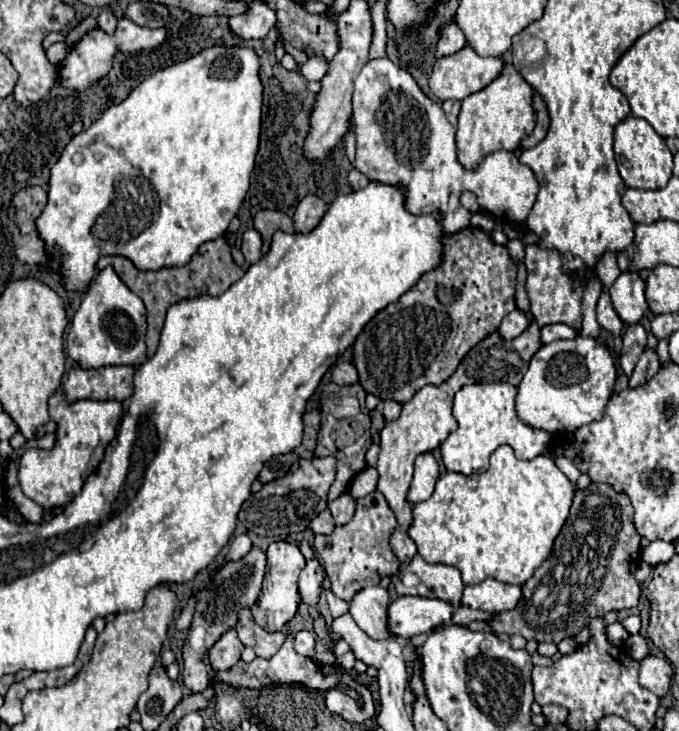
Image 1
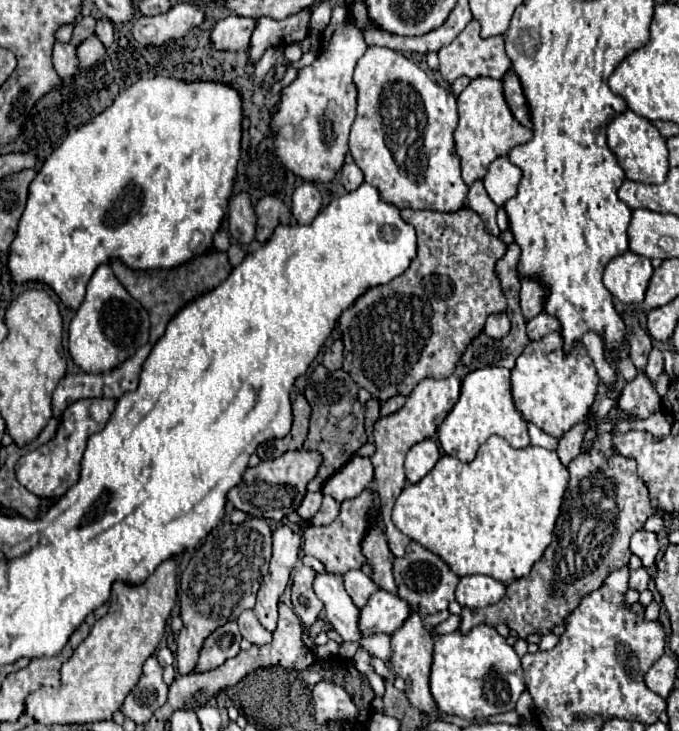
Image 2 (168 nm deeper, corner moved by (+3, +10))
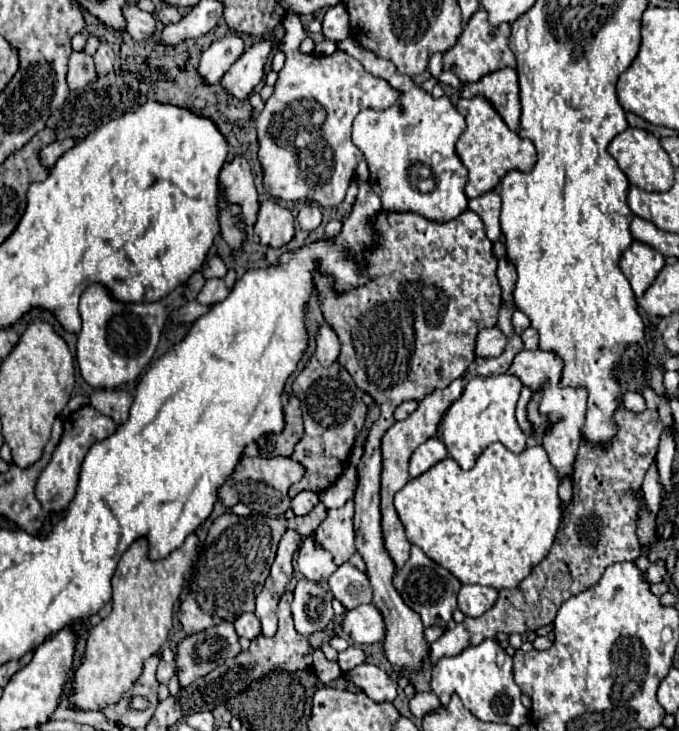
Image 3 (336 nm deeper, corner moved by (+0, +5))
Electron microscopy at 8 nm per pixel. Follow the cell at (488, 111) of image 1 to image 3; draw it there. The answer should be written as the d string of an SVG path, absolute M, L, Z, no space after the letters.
M485 97L459 99L457 111L467 121L467 129L457 141L457 155L461 157L463 165L469 171L469 183L465 185L465 193L469 199L495 189L507 171L511 169L529 171L533 167L537 159L535 145L529 139L521 139L515 131L511 131L501 119L501 115L495 111L495 107Z

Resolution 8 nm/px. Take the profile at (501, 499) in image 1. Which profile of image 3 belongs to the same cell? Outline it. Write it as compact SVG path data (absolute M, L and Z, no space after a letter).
M491 443L475 467L463 471L451 457L439 461L421 477L411 479L395 495L395 509L405 527L409 543L421 547L435 563L449 569L461 583L489 585L495 589L517 587L529 571L549 553L563 515L557 495L557 471L541 445L527 447L519 455L511 453L501 443Z

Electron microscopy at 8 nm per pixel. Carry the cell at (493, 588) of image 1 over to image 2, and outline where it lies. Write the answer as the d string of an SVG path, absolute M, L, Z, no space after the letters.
M464 576L460 578L460 584L455 591L455 598L458 604L464 608L484 608L502 598L506 592L506 586L490 576Z

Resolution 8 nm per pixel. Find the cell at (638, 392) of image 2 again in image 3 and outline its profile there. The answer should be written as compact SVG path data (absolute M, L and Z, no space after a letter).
M623 407L615 411L613 421L617 423L617 435L609 441L609 447L589 443L589 439L583 439L579 445L573 469L573 499L563 511L563 521L549 555L521 581L519 587L501 589L497 603L485 615L477 619L465 617L455 629L445 631L431 643L431 663L441 657L459 655L465 647L495 637L499 631L521 635L525 631L537 631L541 625L551 625L559 607L569 597L593 587L609 565L635 561L641 555L637 537L641 509L639 493L643 477L655 461L663 423L653 409L633 413Z

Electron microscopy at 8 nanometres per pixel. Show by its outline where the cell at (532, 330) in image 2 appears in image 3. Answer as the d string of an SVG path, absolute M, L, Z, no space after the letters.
M529 327L521 333L521 339L525 343L525 349L537 349L537 343L539 343L539 337L537 337L537 329L535 327Z

